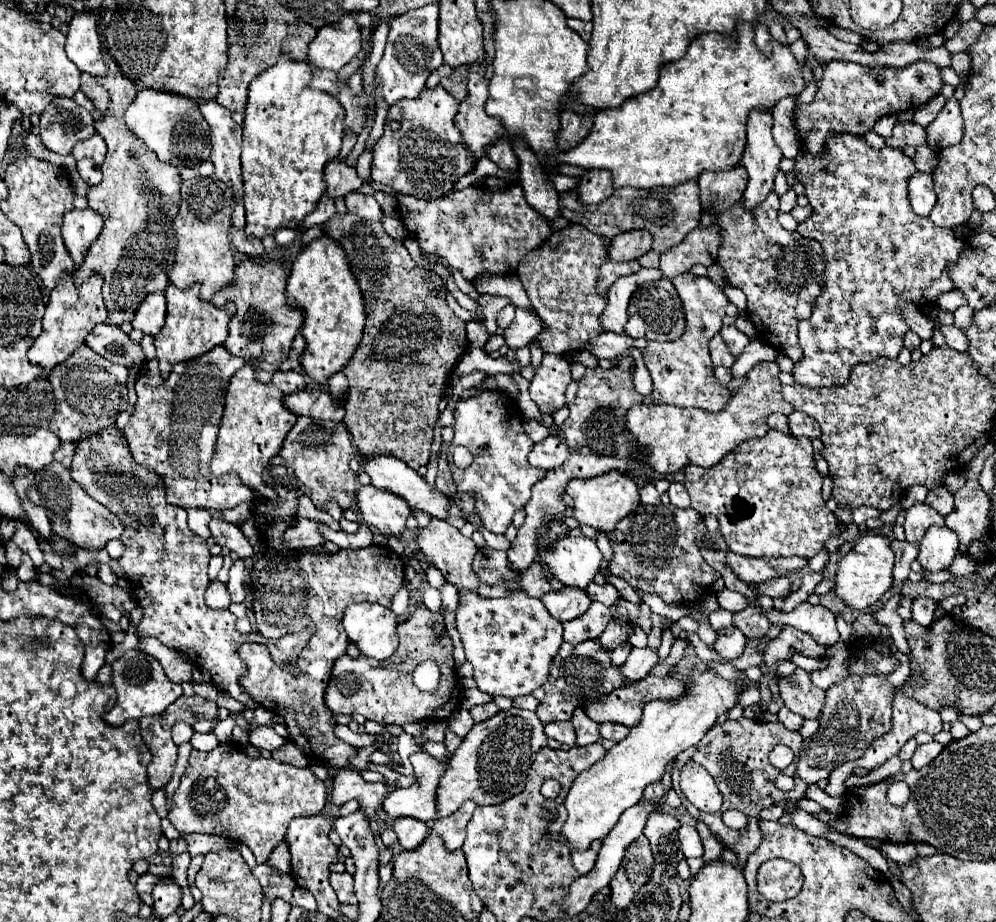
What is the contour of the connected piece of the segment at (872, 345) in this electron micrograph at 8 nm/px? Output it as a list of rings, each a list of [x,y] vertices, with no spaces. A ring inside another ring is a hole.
[[[838,134],[834,138],[828,140],[826,144],[826,150],[824,154],[820,156],[808,156],[806,152],[800,152],[798,158],[796,158],[796,166],[794,170],[798,172],[798,180],[806,186],[806,196],[810,200],[810,206],[814,208],[814,216],[808,218],[806,222],[798,224],[798,230],[800,234],[808,236],[808,238],[814,238],[820,242],[822,250],[824,250],[824,260],[826,260],[826,272],[824,272],[824,292],[822,296],[816,300],[814,304],[814,310],[812,310],[812,316],[808,320],[802,320],[798,324],[798,338],[800,338],[800,348],[802,348],[802,360],[794,366],[794,380],[806,388],[826,388],[826,386],[838,386],[838,384],[846,384],[848,382],[848,376],[852,372],[852,368],[856,364],[862,364],[862,362],[872,362],[874,358],[878,356],[886,356],[886,358],[896,358],[902,350],[902,340],[900,336],[904,336],[904,332],[908,332],[908,326],[904,324],[904,318],[900,316],[900,298],[904,300],[912,300],[916,302],[916,306],[920,308],[926,308],[930,304],[934,304],[936,296],[942,294],[942,292],[948,292],[948,290],[954,290],[954,284],[948,280],[948,274],[946,274],[946,264],[948,260],[956,260],[956,256],[960,254],[960,248],[964,246],[964,240],[958,240],[958,236],[948,230],[948,228],[936,228],[928,218],[922,218],[918,214],[912,212],[912,206],[908,202],[908,180],[910,176],[916,172],[914,168],[914,162],[910,158],[906,158],[902,154],[902,150],[894,150],[894,148],[882,148],[882,150],[874,150],[872,146],[866,144],[864,138],[854,138],[850,134]]]

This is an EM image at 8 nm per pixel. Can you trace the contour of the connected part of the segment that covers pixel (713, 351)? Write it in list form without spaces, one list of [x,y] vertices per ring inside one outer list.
[[[716,334],[712,340],[710,340],[710,356],[712,356],[712,362],[714,366],[724,366],[724,368],[730,368],[734,364],[734,356],[728,352],[724,340],[720,334]]]

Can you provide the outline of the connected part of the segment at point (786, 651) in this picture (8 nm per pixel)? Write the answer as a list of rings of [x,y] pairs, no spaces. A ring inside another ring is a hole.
[[[784,626],[780,636],[768,644],[768,648],[764,652],[764,664],[774,672],[774,662],[788,660],[792,652],[798,652],[802,656],[812,656],[812,658],[826,656],[826,648],[816,644],[810,636],[796,632],[792,626]]]

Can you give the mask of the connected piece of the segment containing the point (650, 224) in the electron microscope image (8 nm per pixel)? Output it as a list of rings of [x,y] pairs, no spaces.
[[[686,180],[672,188],[650,188],[650,190],[618,188],[608,200],[600,204],[592,204],[592,206],[582,206],[576,200],[574,192],[562,192],[560,202],[562,202],[560,204],[562,216],[566,216],[570,222],[578,222],[586,226],[590,232],[596,232],[608,238],[614,238],[620,232],[636,230],[636,228],[650,230],[654,236],[652,250],[660,254],[680,244],[686,238],[686,234],[692,232],[700,224],[700,214],[702,214],[696,180]]]

